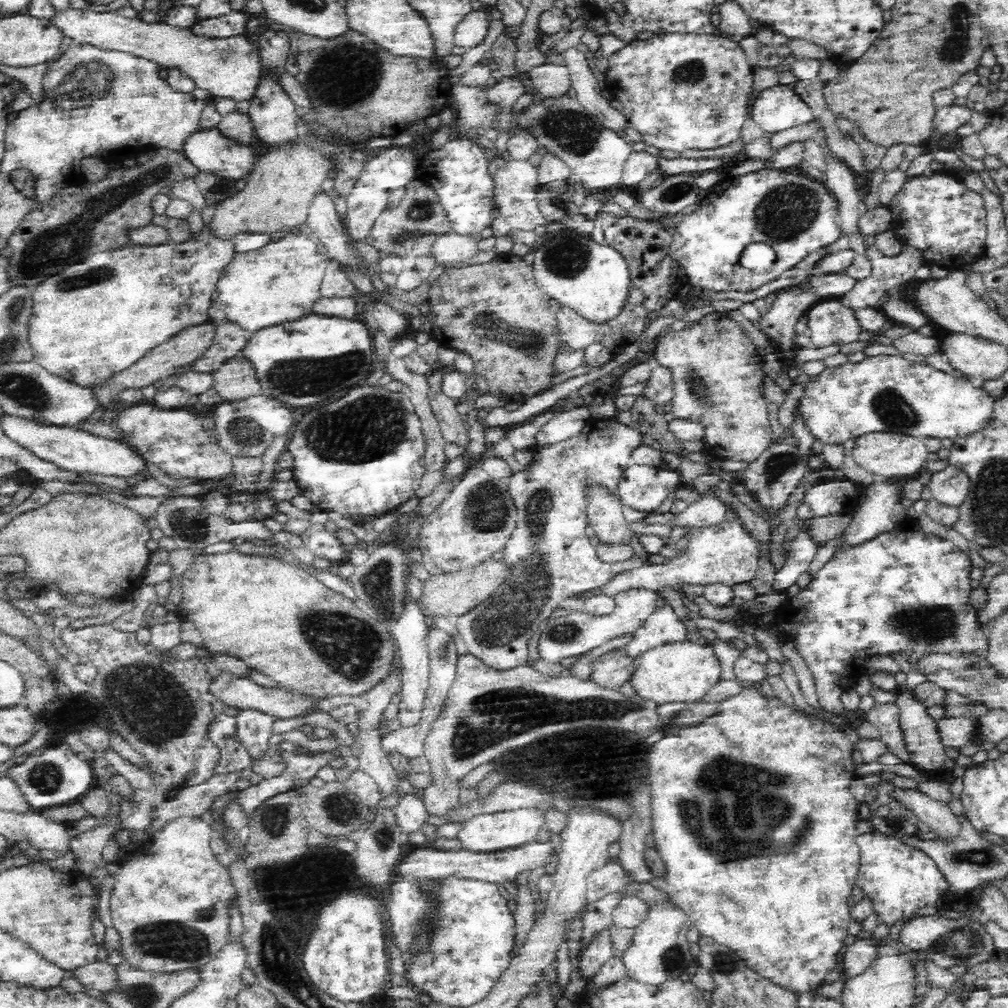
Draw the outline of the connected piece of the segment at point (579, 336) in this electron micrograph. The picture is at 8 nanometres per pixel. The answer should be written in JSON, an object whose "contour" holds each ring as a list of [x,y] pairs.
{"contour":[[[629,301],[624,302],[622,310],[606,320],[606,322],[592,322],[586,320],[586,317],[578,314],[570,307],[560,307],[557,312],[557,328],[559,328],[559,340],[564,342],[564,347],[569,350],[578,350],[587,346],[601,343],[605,346],[608,354],[617,355],[623,352],[623,348],[632,344],[639,338],[646,322],[647,312],[642,304],[632,304]]]}

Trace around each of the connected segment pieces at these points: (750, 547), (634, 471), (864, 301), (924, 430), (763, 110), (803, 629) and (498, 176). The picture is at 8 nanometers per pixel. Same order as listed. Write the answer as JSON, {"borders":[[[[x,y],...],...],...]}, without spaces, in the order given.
{"borders":[[[[728,509],[722,522],[715,526],[704,526],[696,528],[691,534],[690,542],[683,556],[669,560],[663,564],[647,564],[640,568],[632,568],[626,572],[617,574],[604,586],[598,586],[587,592],[578,594],[578,597],[566,598],[561,602],[560,609],[568,609],[571,611],[584,611],[587,594],[614,596],[616,592],[622,590],[630,590],[630,588],[646,588],[654,592],[661,591],[664,587],[673,587],[675,584],[725,584],[733,587],[735,584],[749,582],[754,578],[754,574],[758,568],[758,544],[750,534],[746,533],[742,527],[741,519],[735,510]]],[[[630,464],[620,478],[616,493],[621,497],[622,505],[654,513],[681,482],[680,473],[667,467]]],[[[876,243],[866,249],[865,255],[872,263],[870,276],[856,281],[856,284],[854,284],[846,294],[837,298],[842,305],[849,309],[864,308],[868,306],[876,308],[878,302],[880,302],[880,298],[882,298],[887,290],[914,279],[914,272],[916,272],[920,266],[926,264],[926,260],[922,256],[922,251],[906,244],[904,245],[902,252],[893,257],[884,256],[884,254],[879,251]]],[[[900,355],[870,356],[861,362],[844,361],[836,368],[826,367],[818,376],[809,376],[805,392],[796,406],[794,419],[799,416],[815,440],[840,444],[856,440],[869,433],[897,433],[912,437],[950,439],[964,437],[983,430],[994,411],[995,398],[973,379],[944,373],[922,362],[909,362]]],[[[776,85],[760,90],[752,100],[751,117],[769,135],[814,120],[810,106],[791,85]]],[[[910,521],[870,541],[838,546],[832,558],[811,578],[810,584],[799,588],[799,592],[787,598],[777,611],[777,625],[785,639],[794,643],[814,676],[821,708],[836,715],[844,712],[841,694],[854,688],[858,678],[865,674],[864,662],[870,656],[890,659],[891,652],[899,652],[907,655],[908,662],[912,659],[911,664],[932,653],[974,653],[986,657],[989,651],[987,633],[979,621],[979,610],[968,601],[972,590],[970,568],[970,557],[956,548],[954,542],[936,534],[926,534],[917,523]]],[[[517,158],[503,159],[502,164],[494,173],[492,178],[494,185],[495,203],[499,213],[513,228],[514,232],[534,231],[536,226],[547,226],[550,224],[540,212],[538,206],[538,189],[540,184],[537,179],[537,168],[527,160]]]]}

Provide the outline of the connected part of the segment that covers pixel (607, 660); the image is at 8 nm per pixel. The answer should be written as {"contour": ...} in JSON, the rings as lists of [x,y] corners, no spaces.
{"contour":[[[672,642],[647,650],[635,659],[614,649],[592,661],[591,681],[609,689],[619,689],[630,681],[635,693],[656,704],[669,702],[696,702],[722,679],[721,662],[712,644],[702,646],[696,642]]]}

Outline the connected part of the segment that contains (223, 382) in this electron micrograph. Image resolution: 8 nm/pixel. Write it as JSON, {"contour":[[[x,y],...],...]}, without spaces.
{"contour":[[[234,357],[212,373],[213,387],[223,402],[262,395],[255,366],[246,357]]]}

